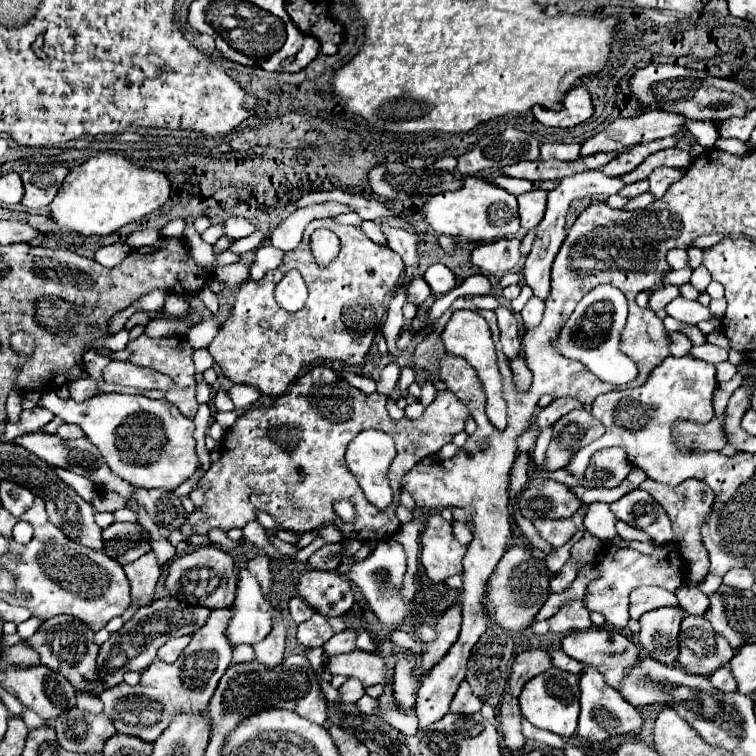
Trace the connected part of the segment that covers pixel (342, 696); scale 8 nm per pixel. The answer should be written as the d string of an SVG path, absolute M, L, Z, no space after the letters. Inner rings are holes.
M351 677L347 683L343 683L339 687L339 697L337 697L335 703L357 703L363 695L365 695L363 685L359 683L359 679Z

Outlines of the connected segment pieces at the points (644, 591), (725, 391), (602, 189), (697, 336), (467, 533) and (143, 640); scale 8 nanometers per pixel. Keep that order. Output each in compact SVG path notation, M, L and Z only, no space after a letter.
M637 587L631 591L631 619L639 619L643 613L659 609L659 607L679 607L675 593L663 591L661 587Z
M737 372L730 381L717 386L713 396L714 417L719 417L724 413L731 395L742 385L743 379L743 376Z
M581 171L577 175L571 175L571 177L565 177L565 179L559 179L557 187L549 191L549 201L547 201L547 211L545 211L545 217L543 221L537 225L537 237L533 241L533 247L527 255L527 261L525 261L525 269L523 269L523 279L525 279L525 285L529 285L533 289L533 293L539 297L539 299L545 299L549 295L550 291L550 274L551 267L553 265L553 259L555 255L559 253L565 237L567 237L566 225L566 213L569 209L569 203L577 197L603 197L608 198L611 195L619 193L619 189L623 189L623 181L621 179L611 179L607 175L603 175L601 171Z
M686 325L682 333L684 333L694 345L703 345L703 343L706 342L706 336L696 325Z
M455 521L455 523L453 523L453 535L455 535L455 539L457 539L459 543L463 543L463 545L469 545L471 539L473 539L471 529L469 529L463 521Z
M167 597L167 599L157 599L149 607L141 607L137 615L133 615L123 629L111 635L107 643L101 645L99 655L97 655L97 669L99 669L99 679L105 689L117 685L123 681L123 675L127 671L145 671L151 661L157 657L159 647L169 639L169 637L181 637L181 635L193 635L199 631L211 609L207 607L197 607L197 605L187 605L179 599Z

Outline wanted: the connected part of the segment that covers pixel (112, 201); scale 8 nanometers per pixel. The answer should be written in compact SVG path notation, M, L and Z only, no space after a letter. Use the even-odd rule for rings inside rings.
M101 153L73 167L63 179L57 197L49 203L49 213L59 227L67 231L91 235L111 235L127 223L159 209L171 193L169 179L151 169L139 169L131 161L115 153Z

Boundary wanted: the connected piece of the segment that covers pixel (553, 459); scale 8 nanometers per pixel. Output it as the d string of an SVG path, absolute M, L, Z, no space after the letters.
M575 409L563 415L553 425L553 439L545 453L543 467L547 471L557 471L567 467L569 459L591 441L599 439L605 433L603 423L599 423L591 413L585 409Z

